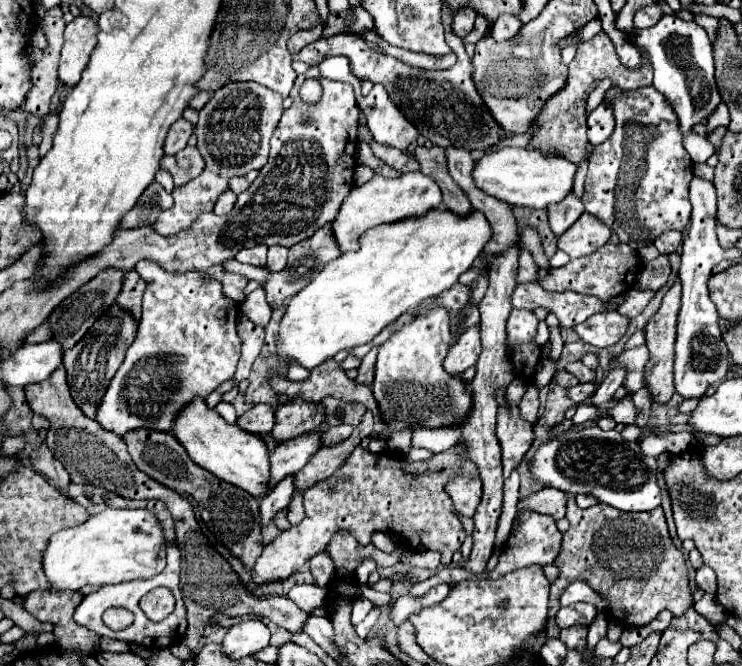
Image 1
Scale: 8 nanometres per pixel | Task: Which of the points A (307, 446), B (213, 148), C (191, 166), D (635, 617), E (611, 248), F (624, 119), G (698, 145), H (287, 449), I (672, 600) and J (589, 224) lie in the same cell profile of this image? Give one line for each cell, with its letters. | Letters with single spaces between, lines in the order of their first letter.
A H
B
C
D I
E
F
G
J

